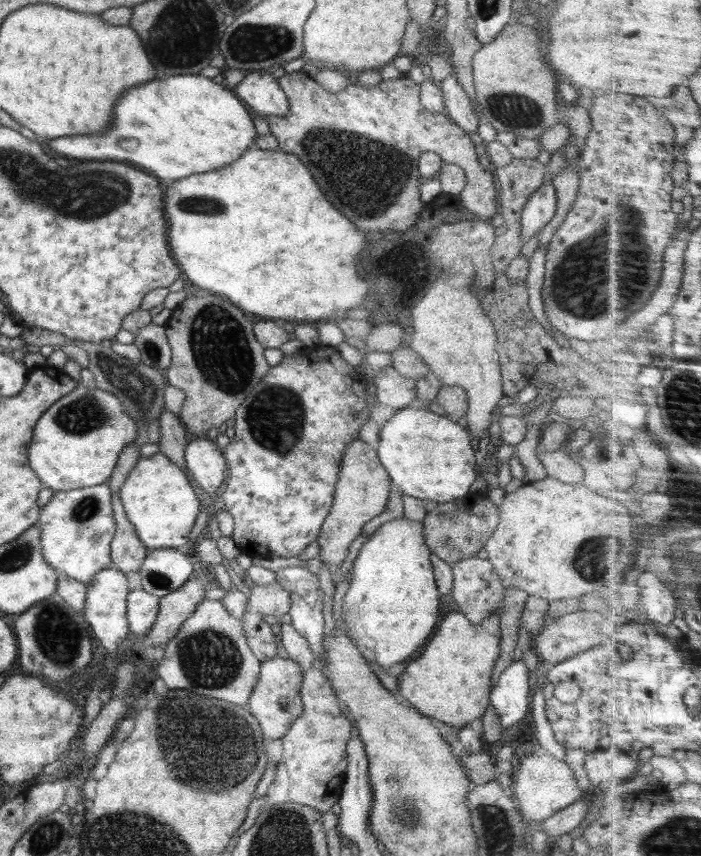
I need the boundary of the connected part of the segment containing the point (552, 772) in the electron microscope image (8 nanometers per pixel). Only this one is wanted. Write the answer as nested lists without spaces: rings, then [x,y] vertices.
[[[542,751],[523,758],[518,776],[513,778],[510,792],[526,822],[550,818],[555,812],[574,804],[584,796],[568,763]]]

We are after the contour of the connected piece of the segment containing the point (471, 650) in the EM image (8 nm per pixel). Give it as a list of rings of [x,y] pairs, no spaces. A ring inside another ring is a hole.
[[[454,611],[447,615],[438,631],[426,644],[424,652],[416,660],[406,661],[404,671],[399,674],[398,688],[400,697],[406,699],[410,705],[425,717],[441,720],[452,728],[467,726],[475,718],[481,718],[490,705],[488,698],[492,689],[492,669],[499,657],[501,645],[501,628],[498,614],[487,616],[480,624],[470,622],[461,612]]]

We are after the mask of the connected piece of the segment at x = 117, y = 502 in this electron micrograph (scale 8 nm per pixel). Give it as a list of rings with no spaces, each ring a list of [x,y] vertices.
[[[119,493],[112,495],[111,503],[116,532],[111,542],[110,558],[114,568],[127,576],[131,590],[140,589],[142,579],[139,572],[148,549],[136,534],[134,525],[127,519]]]

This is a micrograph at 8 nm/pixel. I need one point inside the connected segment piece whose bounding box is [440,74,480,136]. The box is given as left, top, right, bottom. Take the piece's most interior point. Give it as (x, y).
(458, 105)

